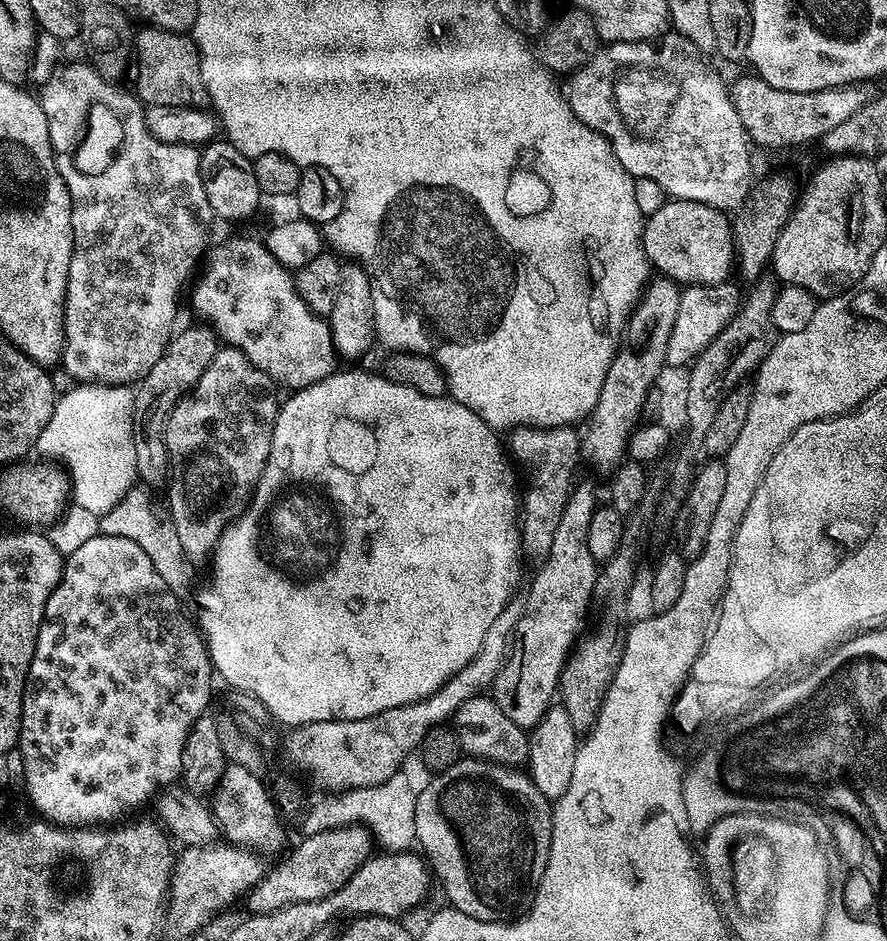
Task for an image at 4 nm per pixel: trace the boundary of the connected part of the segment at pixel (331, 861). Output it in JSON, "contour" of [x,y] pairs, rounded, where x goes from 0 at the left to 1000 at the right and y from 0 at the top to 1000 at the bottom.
{"contour":[[[409,878],[373,881],[344,887],[338,898],[312,922],[303,921],[298,932],[278,949],[277,965],[290,973],[306,973],[316,965],[340,959],[354,959],[377,950],[410,919],[422,901],[422,893]]]}

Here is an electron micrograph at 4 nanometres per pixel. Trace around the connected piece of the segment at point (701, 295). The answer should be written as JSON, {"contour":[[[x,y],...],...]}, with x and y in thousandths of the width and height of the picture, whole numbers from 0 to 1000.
{"contour":[[[825,300],[814,302],[778,302],[768,309],[764,321],[764,338],[760,338],[760,351],[755,351],[755,363],[751,363],[751,388],[754,392],[779,388],[802,368],[822,341],[835,326],[837,310]]]}

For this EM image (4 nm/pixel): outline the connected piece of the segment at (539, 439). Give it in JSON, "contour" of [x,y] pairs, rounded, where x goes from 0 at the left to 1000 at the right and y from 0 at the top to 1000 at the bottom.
{"contour":[[[585,453],[579,454],[576,456],[575,462],[577,464],[574,465],[574,468],[570,468],[570,476],[572,479],[575,481],[576,488],[581,490],[581,492],[584,494],[586,492],[585,501],[589,503],[591,501],[591,506],[593,509],[595,509],[595,520],[590,520],[589,523],[589,543],[585,545],[584,548],[584,556],[586,559],[586,581],[589,583],[590,590],[592,592],[595,591],[600,595],[605,595],[605,597],[612,597],[618,594],[618,590],[620,589],[620,580],[622,577],[625,577],[625,563],[629,563],[629,550],[634,550],[634,546],[638,542],[638,533],[640,532],[640,525],[645,522],[647,518],[647,509],[645,510],[645,505],[649,502],[649,488],[653,490],[656,485],[656,463],[655,460],[652,458],[649,460],[651,456],[645,453],[637,453],[634,455],[602,455],[599,453]]]}

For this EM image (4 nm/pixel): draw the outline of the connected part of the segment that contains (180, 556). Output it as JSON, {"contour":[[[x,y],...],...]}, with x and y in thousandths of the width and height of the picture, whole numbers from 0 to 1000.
{"contour":[[[156,514],[149,518],[122,544],[112,549],[112,566],[116,570],[138,571],[154,577],[167,590],[174,606],[183,613],[189,626],[205,642],[213,641],[216,635],[216,618],[212,593],[205,584],[200,560],[194,549],[176,536],[168,518]]]}

